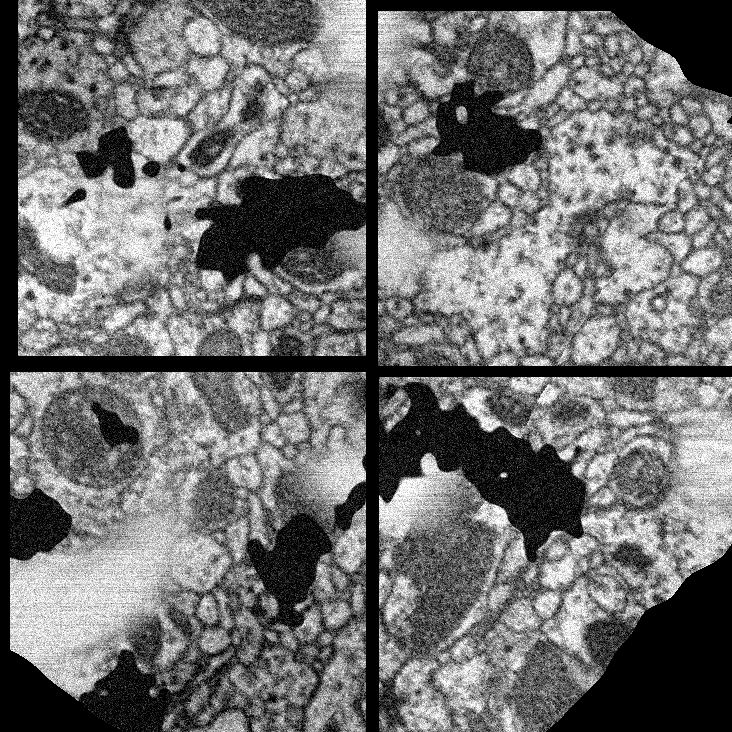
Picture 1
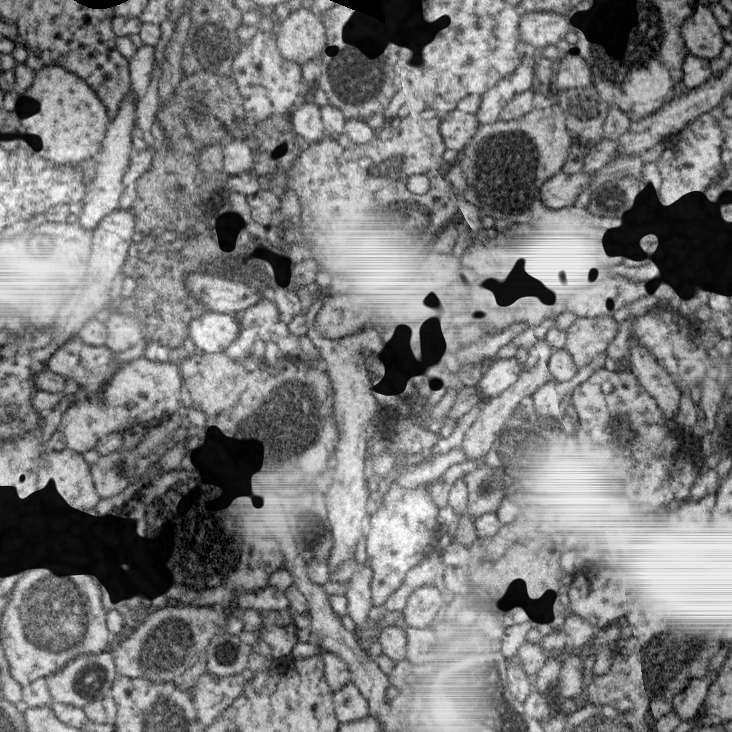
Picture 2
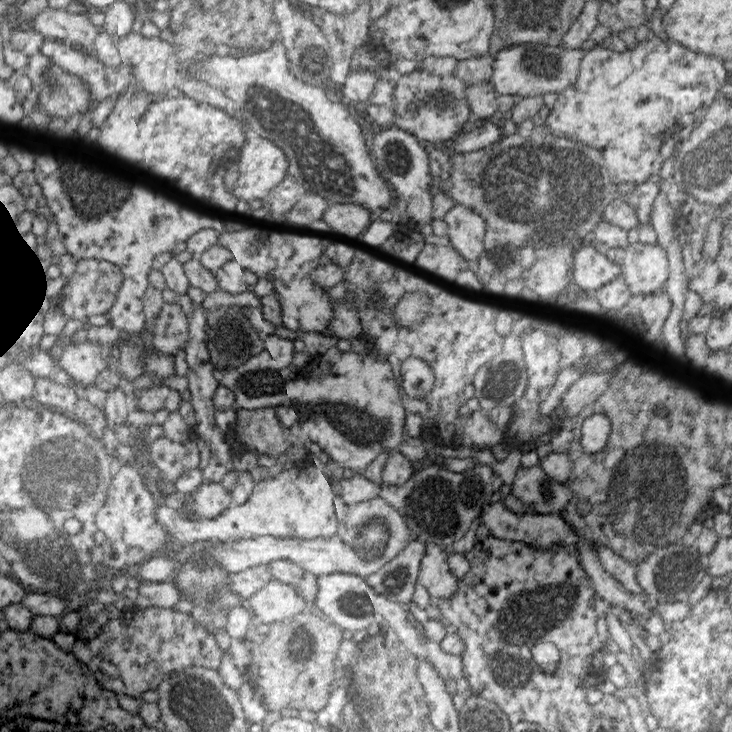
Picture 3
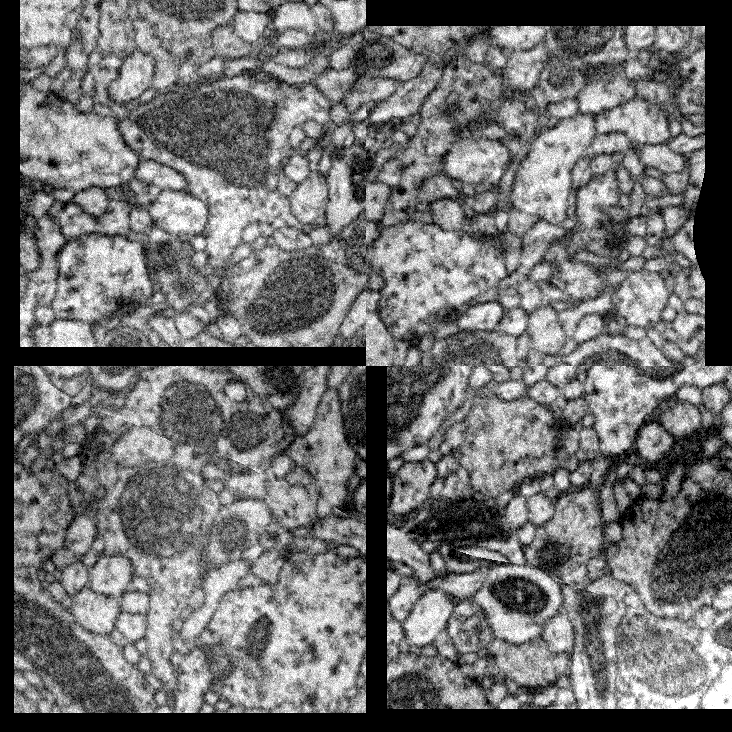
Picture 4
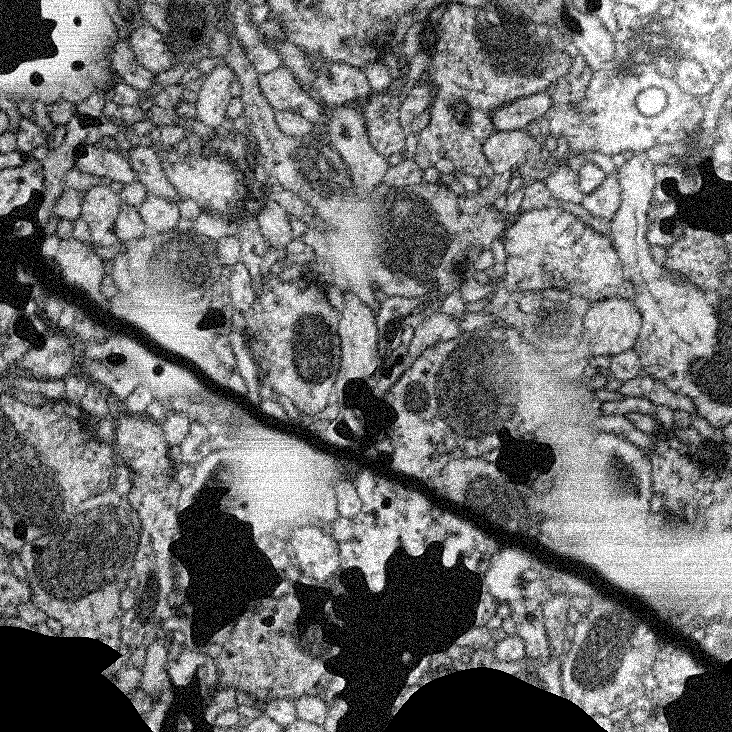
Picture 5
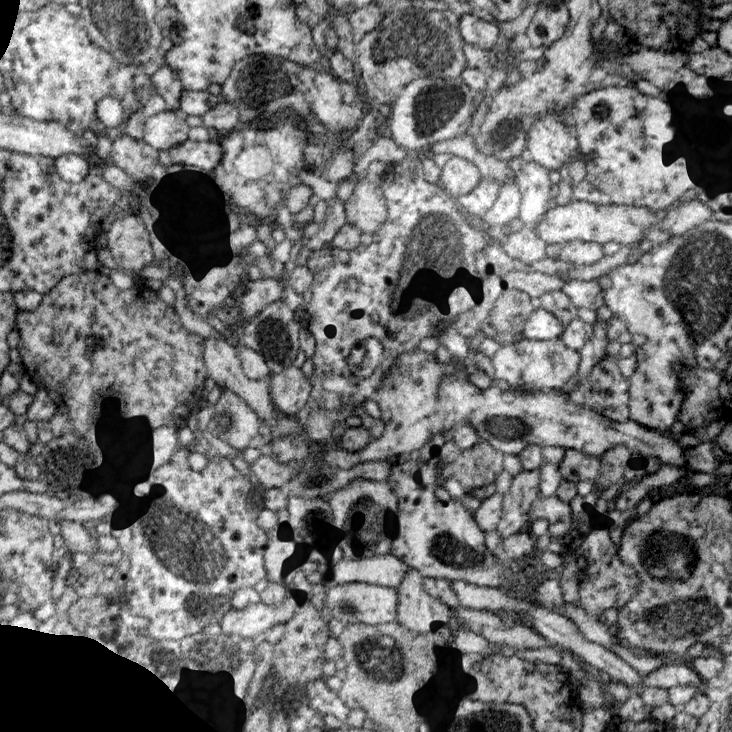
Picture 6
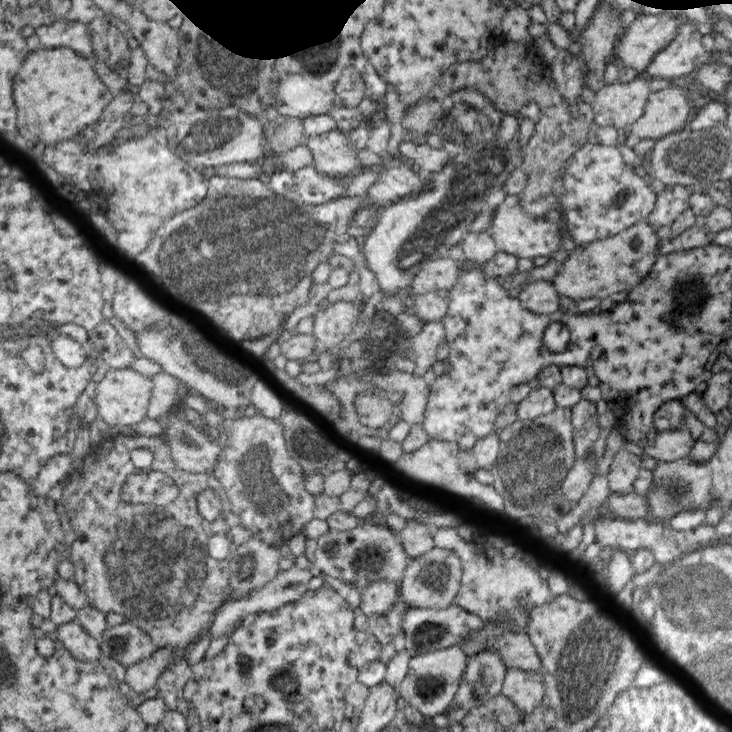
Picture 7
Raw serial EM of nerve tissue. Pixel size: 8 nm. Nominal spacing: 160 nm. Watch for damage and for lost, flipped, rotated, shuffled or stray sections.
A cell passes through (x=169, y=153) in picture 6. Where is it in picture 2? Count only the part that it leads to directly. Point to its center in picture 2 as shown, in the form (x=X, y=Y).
(x=212, y=332)

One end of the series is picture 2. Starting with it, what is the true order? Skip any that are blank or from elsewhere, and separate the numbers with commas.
2, 5, 4, 1, 7, 3, 6

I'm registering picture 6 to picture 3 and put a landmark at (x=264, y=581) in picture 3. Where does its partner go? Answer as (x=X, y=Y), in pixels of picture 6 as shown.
(x=440, y=610)

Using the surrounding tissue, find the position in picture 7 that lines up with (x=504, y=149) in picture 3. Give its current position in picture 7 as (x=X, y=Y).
(x=257, y=209)

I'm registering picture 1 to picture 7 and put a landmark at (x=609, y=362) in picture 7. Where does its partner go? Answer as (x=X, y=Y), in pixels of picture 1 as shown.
(x=559, y=193)

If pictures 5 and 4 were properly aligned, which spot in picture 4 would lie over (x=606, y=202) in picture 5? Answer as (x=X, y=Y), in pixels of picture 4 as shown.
(x=75, y=235)

